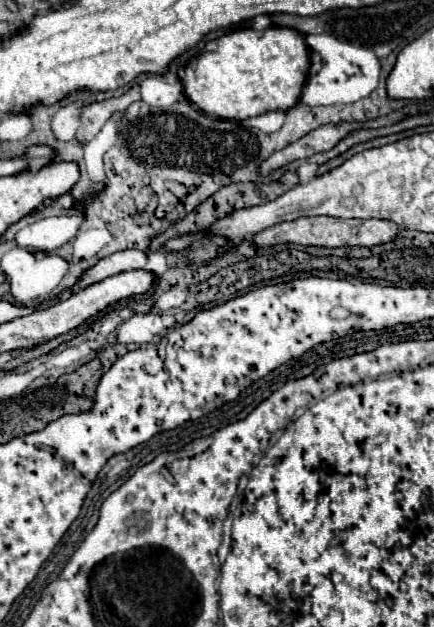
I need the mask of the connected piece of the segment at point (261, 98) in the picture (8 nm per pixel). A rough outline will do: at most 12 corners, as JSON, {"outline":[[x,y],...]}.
{"outline":[[251,27],[209,41],[183,73],[223,119],[289,111],[311,61],[305,35]]}

